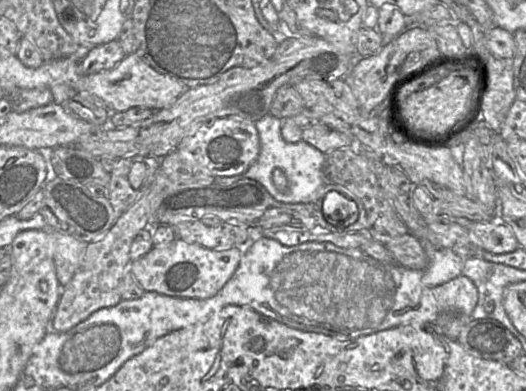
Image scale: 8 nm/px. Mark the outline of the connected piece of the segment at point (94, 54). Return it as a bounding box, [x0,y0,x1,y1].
[80,39,125,75]

